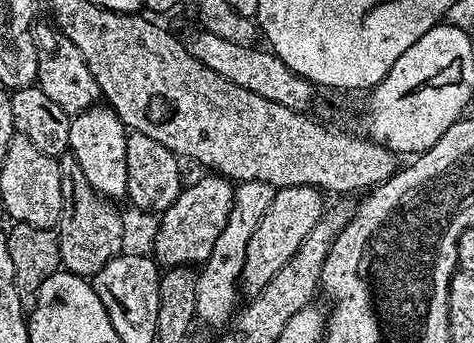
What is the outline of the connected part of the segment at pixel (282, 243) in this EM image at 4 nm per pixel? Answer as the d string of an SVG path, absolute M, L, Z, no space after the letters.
M281 186L276 189L273 204L269 204L269 212L265 212L261 224L257 224L257 232L253 232L253 237L249 240L241 279L244 295L258 294L301 247L302 241L309 236L309 232L313 231L314 225L324 214L325 201L322 197L324 195L313 186Z

